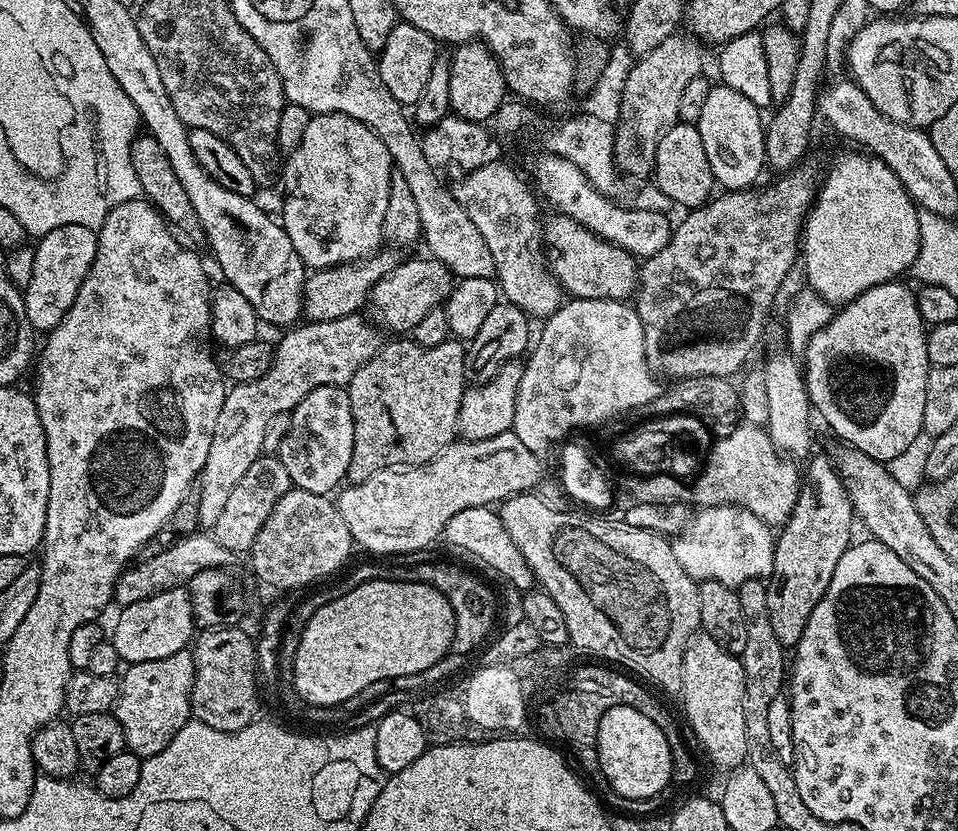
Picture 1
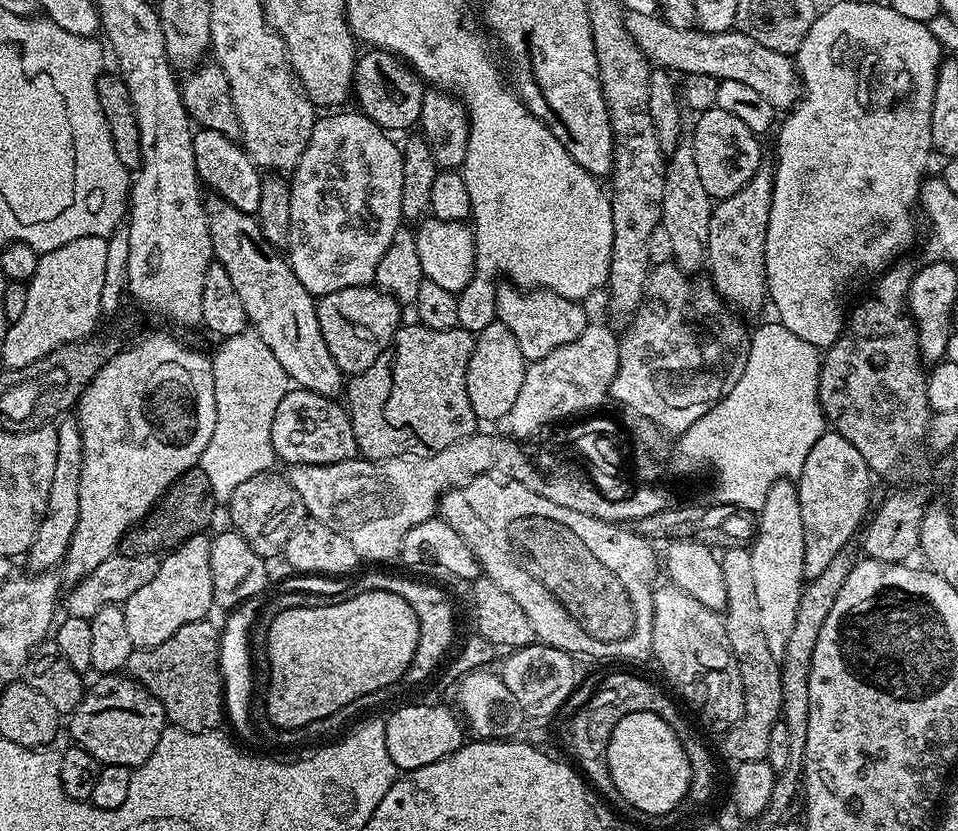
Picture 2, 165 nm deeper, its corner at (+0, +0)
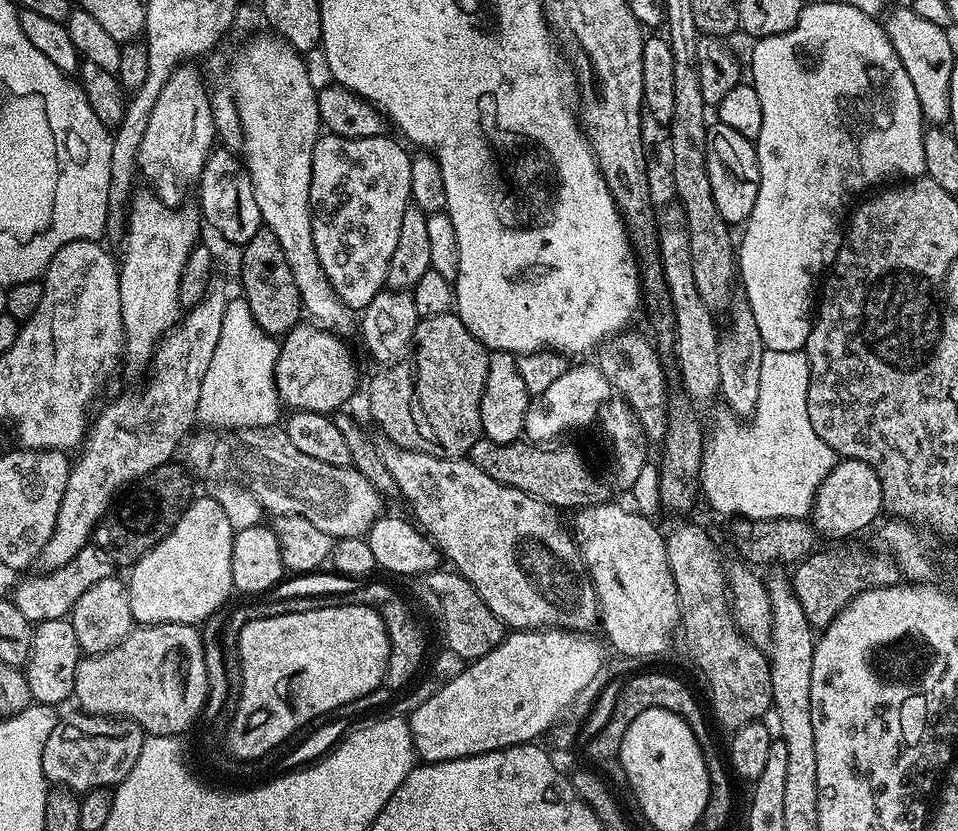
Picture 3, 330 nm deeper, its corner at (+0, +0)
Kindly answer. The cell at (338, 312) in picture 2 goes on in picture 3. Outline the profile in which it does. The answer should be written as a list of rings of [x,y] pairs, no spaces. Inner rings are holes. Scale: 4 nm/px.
[[[301,322],[284,333],[276,359],[276,389],[281,405],[292,412],[335,413],[356,392],[356,364],[341,337],[315,322]]]

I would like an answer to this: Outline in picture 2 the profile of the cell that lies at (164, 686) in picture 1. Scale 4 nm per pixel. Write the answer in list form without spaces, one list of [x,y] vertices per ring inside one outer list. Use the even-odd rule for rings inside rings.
[[[100,674],[96,681],[87,685],[79,706],[70,713],[69,722],[66,724],[66,732],[72,735],[71,743],[84,748],[97,761],[100,766],[113,764],[114,766],[126,766],[133,770],[140,767],[154,754],[154,746],[158,746],[158,738],[164,733],[166,717],[164,707],[146,690],[138,681],[127,674]]]

